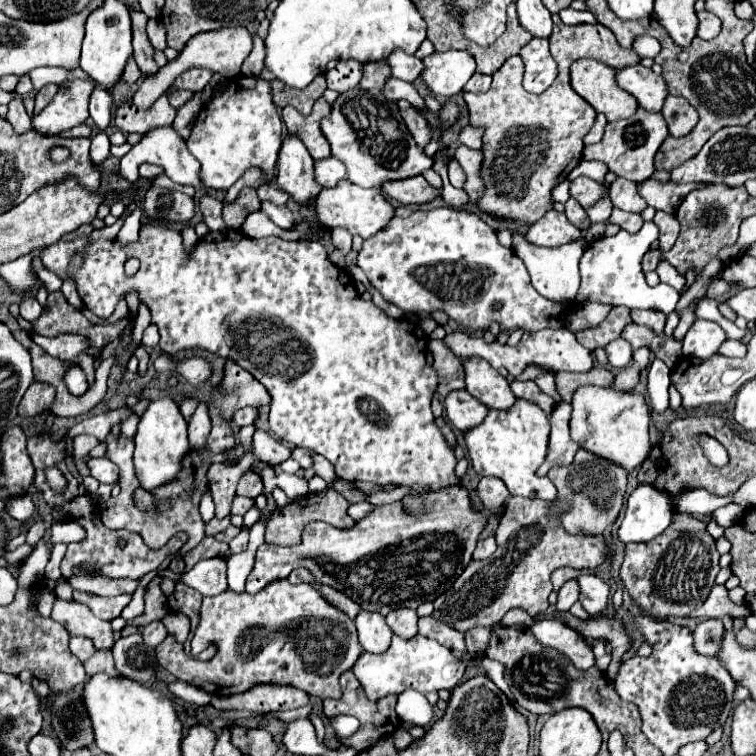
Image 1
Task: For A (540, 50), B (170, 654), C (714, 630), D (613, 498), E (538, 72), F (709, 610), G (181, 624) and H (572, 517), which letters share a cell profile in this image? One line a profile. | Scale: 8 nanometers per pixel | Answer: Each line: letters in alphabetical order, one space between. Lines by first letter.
A E
B
C
D H
F
G

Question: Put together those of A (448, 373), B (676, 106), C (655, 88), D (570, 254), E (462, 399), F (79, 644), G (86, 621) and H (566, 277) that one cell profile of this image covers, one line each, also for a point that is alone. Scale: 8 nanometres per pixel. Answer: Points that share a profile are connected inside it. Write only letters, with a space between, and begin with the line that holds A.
A
B
C
D H
E
F
G

